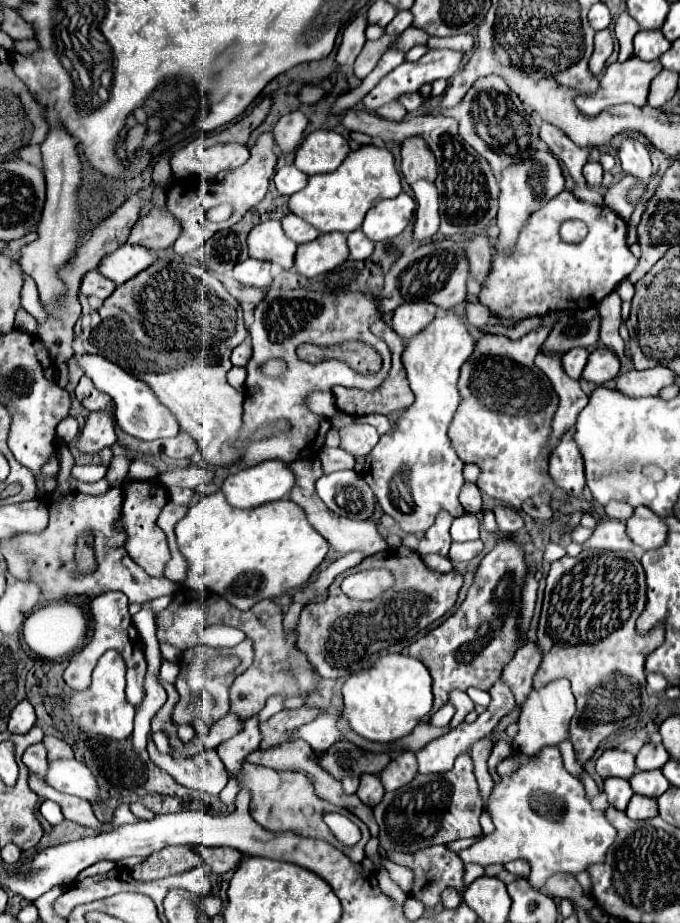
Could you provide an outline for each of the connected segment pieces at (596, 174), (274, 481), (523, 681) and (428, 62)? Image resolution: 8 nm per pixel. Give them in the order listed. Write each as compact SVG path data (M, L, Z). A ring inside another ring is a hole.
M588 162L584 166L584 178L590 186L598 186L602 182L602 166L598 162Z
M264 460L256 466L230 474L220 492L234 508L256 508L278 498L286 498L294 486L294 472L282 460Z
M526 642L522 648L516 650L514 658L510 660L510 664L504 668L504 678L510 684L514 696L516 696L516 708L514 712L510 712L508 716L504 716L500 720L500 724L496 726L496 730L504 730L510 722L518 720L520 714L520 704L528 698L530 690L532 690L532 680L538 672L538 666L542 662L542 650L538 648L536 642Z
M428 50L418 62L404 62L400 64L396 70L392 70L388 76L384 76L376 88L372 88L366 96L364 96L364 106L366 110L376 110L392 100L398 100L402 94L406 92L418 92L418 88L426 82L434 82L438 78L452 78L456 72L462 70L462 58L464 52L456 52L456 50Z

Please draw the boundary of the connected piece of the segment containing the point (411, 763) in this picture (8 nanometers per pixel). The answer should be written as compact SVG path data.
M406 750L402 754L398 754L382 772L380 772L380 780L384 784L384 788L390 790L398 790L402 786L406 786L414 776L416 776L416 756L414 752Z

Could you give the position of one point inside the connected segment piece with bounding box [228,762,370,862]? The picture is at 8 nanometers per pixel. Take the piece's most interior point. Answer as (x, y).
(281, 800)

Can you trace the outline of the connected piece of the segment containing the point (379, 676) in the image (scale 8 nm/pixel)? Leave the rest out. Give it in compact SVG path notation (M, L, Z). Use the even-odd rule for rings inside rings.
M404 654L380 656L372 668L350 676L342 688L344 716L354 732L374 742L394 742L410 734L432 710L432 677L428 668Z

